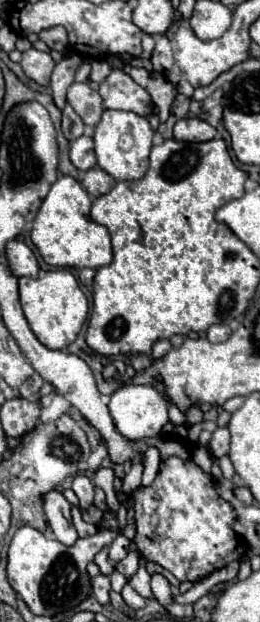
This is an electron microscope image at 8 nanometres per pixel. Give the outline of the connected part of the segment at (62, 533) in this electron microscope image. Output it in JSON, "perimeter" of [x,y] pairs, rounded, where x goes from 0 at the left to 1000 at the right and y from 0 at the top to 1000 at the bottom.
{"perimeter":[[[212,786],[181,789],[165,796],[165,818],[181,828],[181,841],[204,850],[219,870],[235,870],[242,876],[273,879],[288,876],[288,870],[304,867],[281,841],[273,841],[273,812],[265,805]]]}

